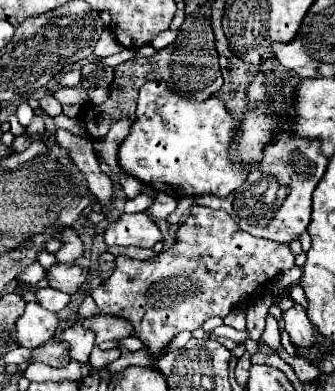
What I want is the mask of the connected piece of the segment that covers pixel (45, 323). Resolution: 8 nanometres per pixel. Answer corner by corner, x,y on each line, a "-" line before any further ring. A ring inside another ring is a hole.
26,303
24,315
16,321
16,341
20,347
36,349
52,339
58,329
56,313
42,309
38,303

